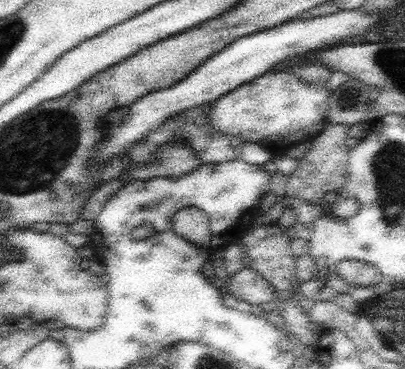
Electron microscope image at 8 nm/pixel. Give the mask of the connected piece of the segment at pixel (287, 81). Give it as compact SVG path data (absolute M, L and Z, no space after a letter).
M297 69L268 71L221 96L209 110L209 119L217 131L240 137L244 143L262 145L273 155L284 155L306 138L318 136L324 128L331 89L328 84L304 84Z

